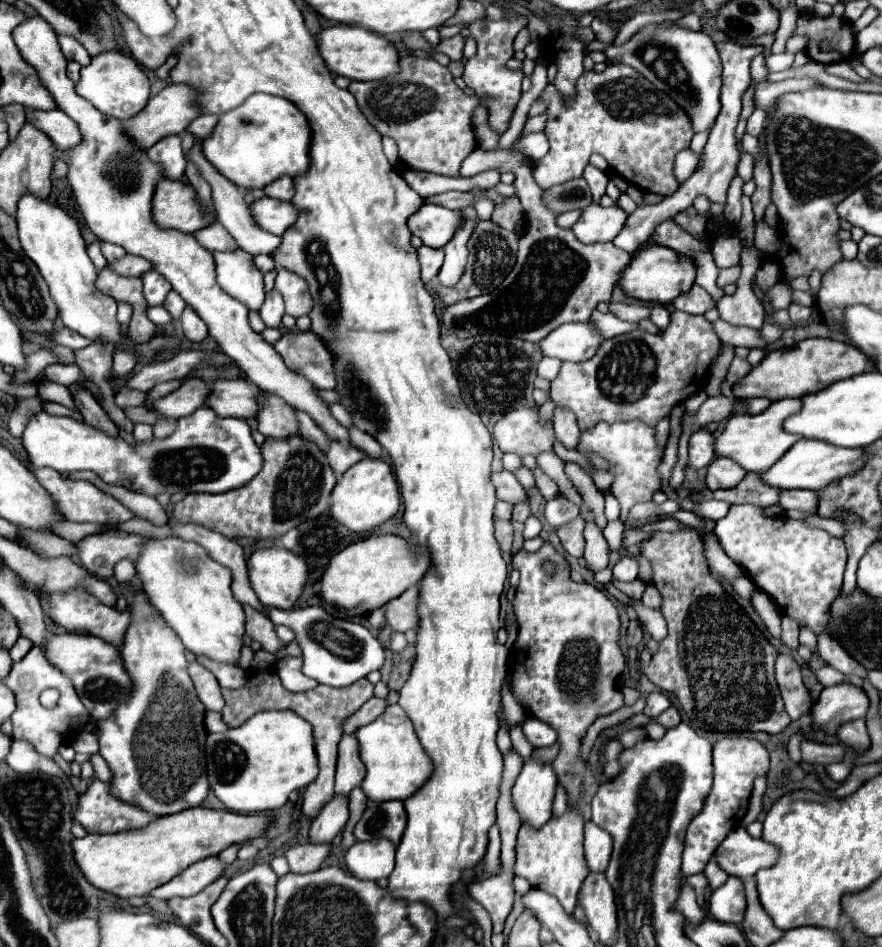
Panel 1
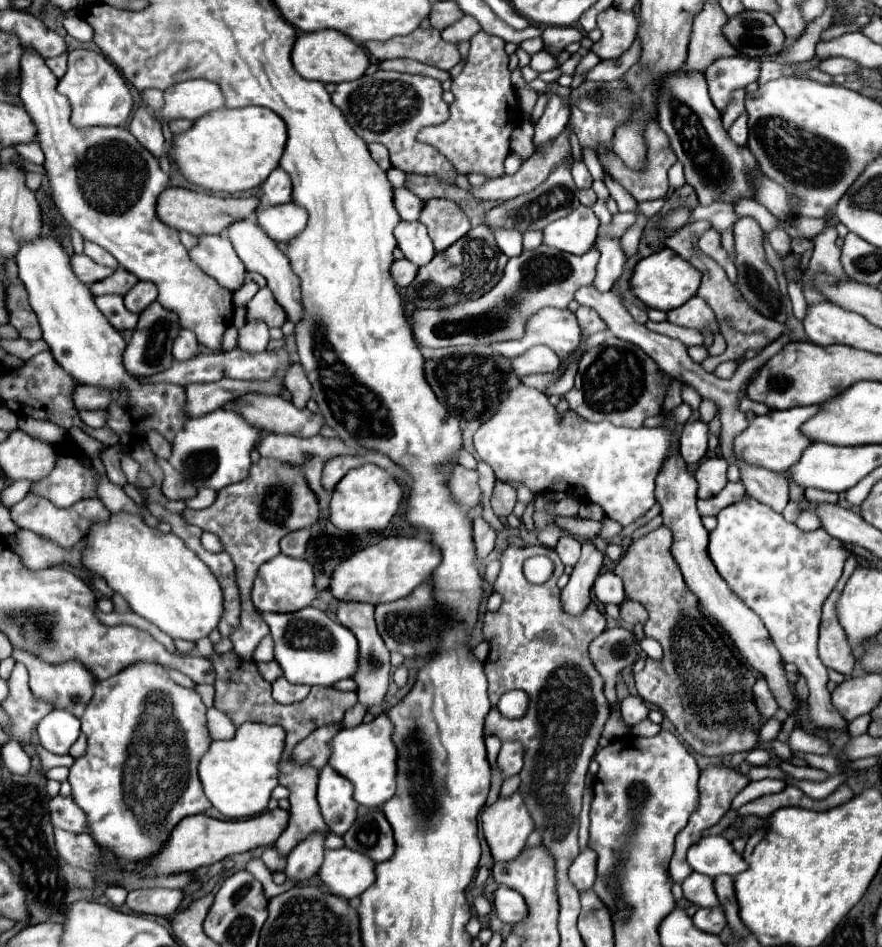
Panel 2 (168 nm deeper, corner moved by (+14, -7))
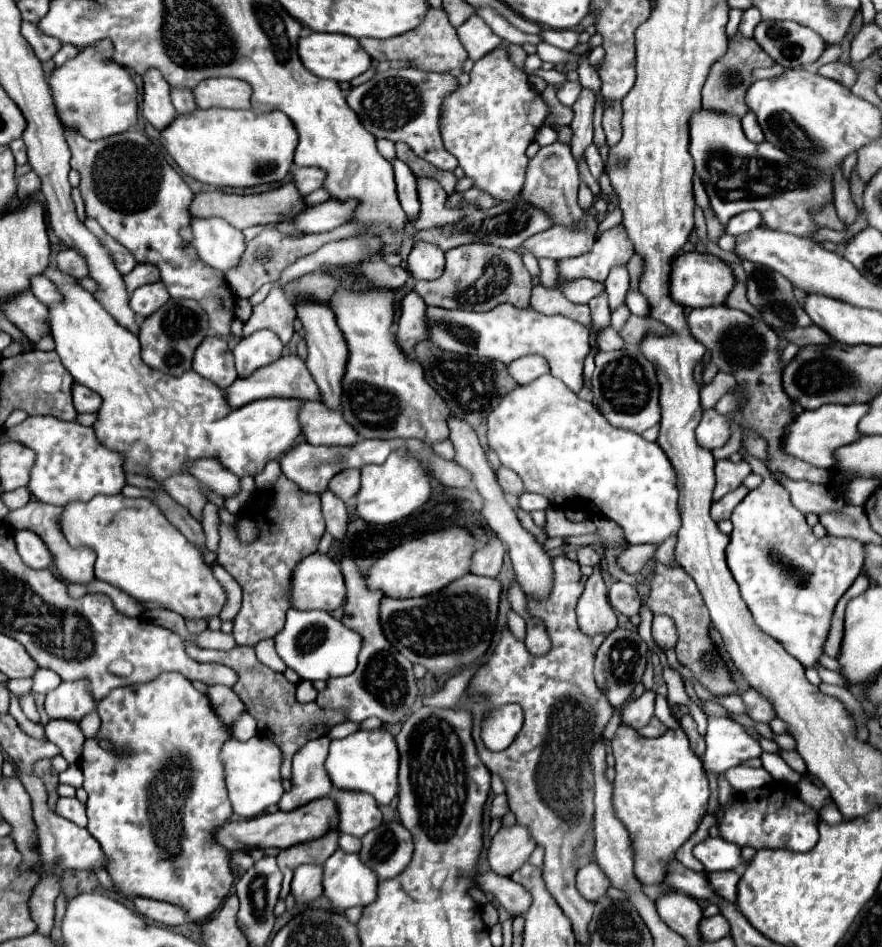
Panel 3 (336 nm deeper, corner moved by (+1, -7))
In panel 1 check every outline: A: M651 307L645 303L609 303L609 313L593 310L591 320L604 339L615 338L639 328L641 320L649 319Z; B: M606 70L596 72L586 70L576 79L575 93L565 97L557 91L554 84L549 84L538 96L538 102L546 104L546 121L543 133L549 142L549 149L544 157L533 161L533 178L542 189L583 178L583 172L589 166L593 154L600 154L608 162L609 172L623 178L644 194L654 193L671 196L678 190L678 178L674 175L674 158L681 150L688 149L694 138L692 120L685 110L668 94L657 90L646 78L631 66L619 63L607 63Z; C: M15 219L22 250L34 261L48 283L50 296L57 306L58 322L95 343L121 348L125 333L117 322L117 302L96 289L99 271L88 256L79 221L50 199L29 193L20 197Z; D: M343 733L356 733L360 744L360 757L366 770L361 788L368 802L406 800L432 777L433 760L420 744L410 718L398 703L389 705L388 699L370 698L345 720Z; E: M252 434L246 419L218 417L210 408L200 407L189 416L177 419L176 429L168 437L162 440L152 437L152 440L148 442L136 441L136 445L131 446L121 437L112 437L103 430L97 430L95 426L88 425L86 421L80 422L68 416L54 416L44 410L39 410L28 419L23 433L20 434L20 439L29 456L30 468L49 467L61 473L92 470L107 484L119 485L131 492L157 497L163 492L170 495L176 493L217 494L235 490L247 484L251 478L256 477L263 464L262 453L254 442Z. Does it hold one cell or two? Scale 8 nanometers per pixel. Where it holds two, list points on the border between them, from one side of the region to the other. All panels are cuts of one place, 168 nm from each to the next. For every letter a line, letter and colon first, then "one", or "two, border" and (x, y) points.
A: two, border (609, 313), (613, 313), (621, 319), (638, 323)
B: one
C: one
D: two, border (388, 704), (374, 719), (360, 726), (355, 732)
E: one

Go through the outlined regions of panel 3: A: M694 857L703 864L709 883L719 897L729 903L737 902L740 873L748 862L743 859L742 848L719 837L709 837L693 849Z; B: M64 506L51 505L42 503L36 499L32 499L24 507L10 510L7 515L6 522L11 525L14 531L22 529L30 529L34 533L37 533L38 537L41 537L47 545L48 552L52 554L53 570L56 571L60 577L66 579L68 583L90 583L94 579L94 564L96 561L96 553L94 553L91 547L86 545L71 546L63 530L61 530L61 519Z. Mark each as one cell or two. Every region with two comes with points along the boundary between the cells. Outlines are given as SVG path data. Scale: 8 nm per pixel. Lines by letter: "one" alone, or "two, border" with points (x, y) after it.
A: two, border (739, 871), (728, 869), (713, 871), (708, 874)
B: one

